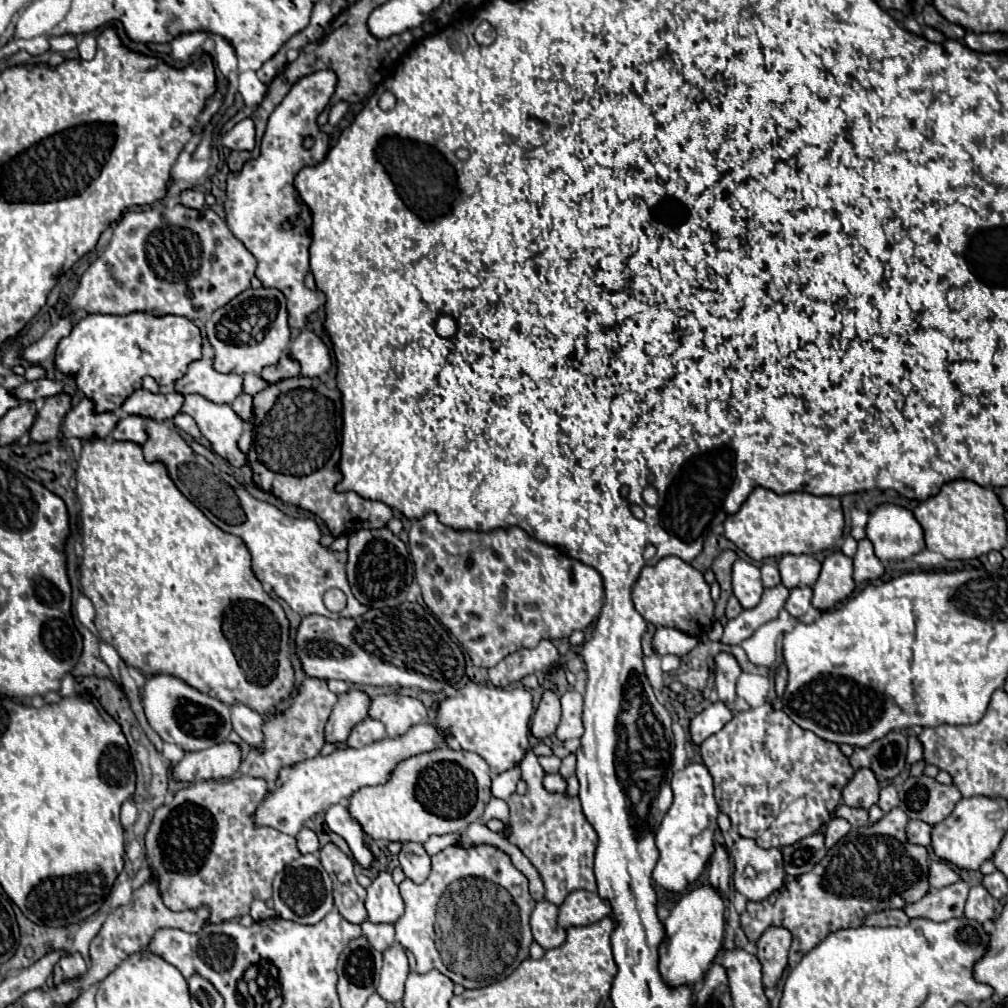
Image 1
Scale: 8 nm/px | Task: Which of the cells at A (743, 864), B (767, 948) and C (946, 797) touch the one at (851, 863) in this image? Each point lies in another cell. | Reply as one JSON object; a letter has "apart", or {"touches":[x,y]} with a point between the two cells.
{"A":{"touches":[770,894]},"B":{"touches":[790,942]},"C":{"touches":[904,812]}}

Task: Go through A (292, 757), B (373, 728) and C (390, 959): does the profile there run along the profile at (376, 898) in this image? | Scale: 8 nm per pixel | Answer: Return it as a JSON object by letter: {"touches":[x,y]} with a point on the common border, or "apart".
{"A":"apart","B":"apart","C":"apart"}

